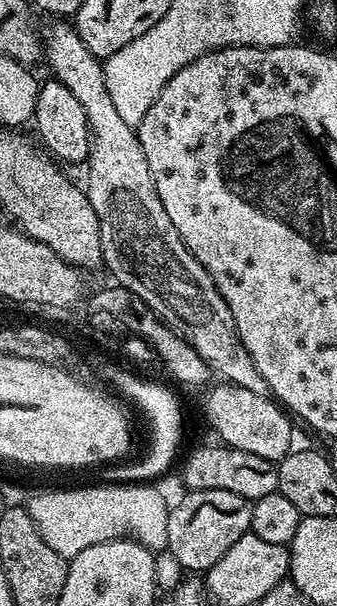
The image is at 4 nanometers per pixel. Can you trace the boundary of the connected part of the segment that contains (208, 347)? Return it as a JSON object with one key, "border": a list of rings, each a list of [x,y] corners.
{"border":[[[57,19],[53,26],[49,29],[49,34],[43,37],[43,57],[49,60],[49,65],[53,68],[52,76],[63,83],[63,87],[67,87],[67,91],[71,91],[71,95],[75,95],[75,99],[79,99],[79,104],[83,107],[83,115],[87,115],[87,123],[89,124],[89,155],[87,158],[87,166],[89,165],[89,178],[83,181],[85,194],[91,199],[91,207],[95,207],[95,215],[99,215],[99,231],[101,232],[101,259],[104,268],[109,268],[111,276],[117,280],[116,284],[122,289],[130,289],[135,295],[139,295],[139,299],[143,299],[143,303],[147,303],[147,307],[152,313],[157,314],[169,328],[174,329],[181,337],[183,337],[191,348],[199,355],[209,368],[210,374],[217,373],[222,382],[239,385],[247,391],[255,391],[256,393],[265,393],[267,386],[263,375],[259,375],[259,367],[255,367],[255,363],[251,359],[251,355],[247,351],[247,347],[243,347],[243,339],[239,335],[239,331],[235,327],[235,319],[231,315],[231,307],[227,307],[227,303],[223,299],[223,295],[215,287],[215,283],[211,279],[211,275],[199,263],[199,259],[195,259],[195,255],[191,255],[191,251],[183,243],[183,239],[179,239],[179,231],[175,231],[175,223],[171,223],[171,218],[167,215],[167,210],[163,208],[163,199],[159,199],[159,191],[155,191],[155,179],[151,179],[151,167],[147,167],[147,155],[143,155],[143,147],[139,147],[139,139],[137,138],[137,130],[130,122],[125,121],[119,116],[119,111],[115,111],[115,103],[111,103],[111,91],[107,91],[107,79],[105,78],[105,67],[102,58],[91,55],[91,51],[87,51],[87,47],[83,43],[83,39],[79,39],[76,28],[72,24],[69,25],[68,20]]]}

